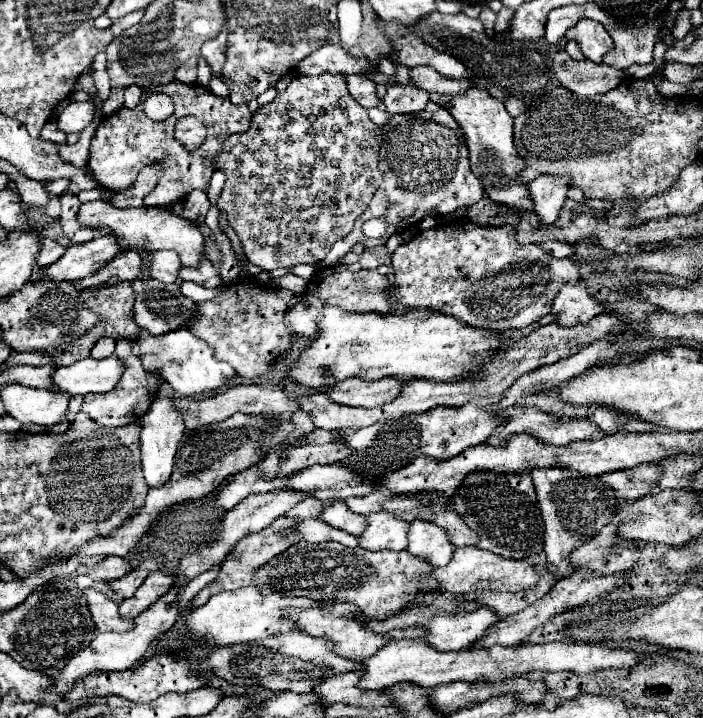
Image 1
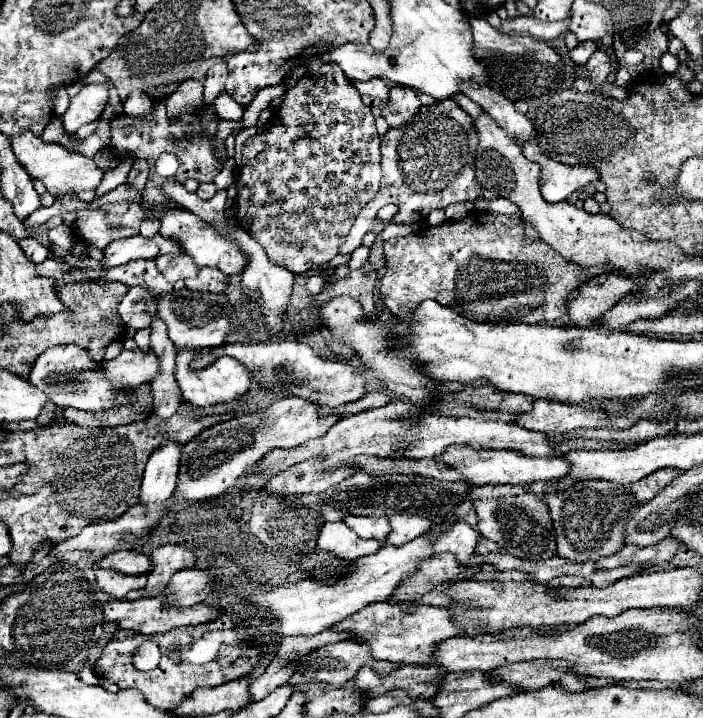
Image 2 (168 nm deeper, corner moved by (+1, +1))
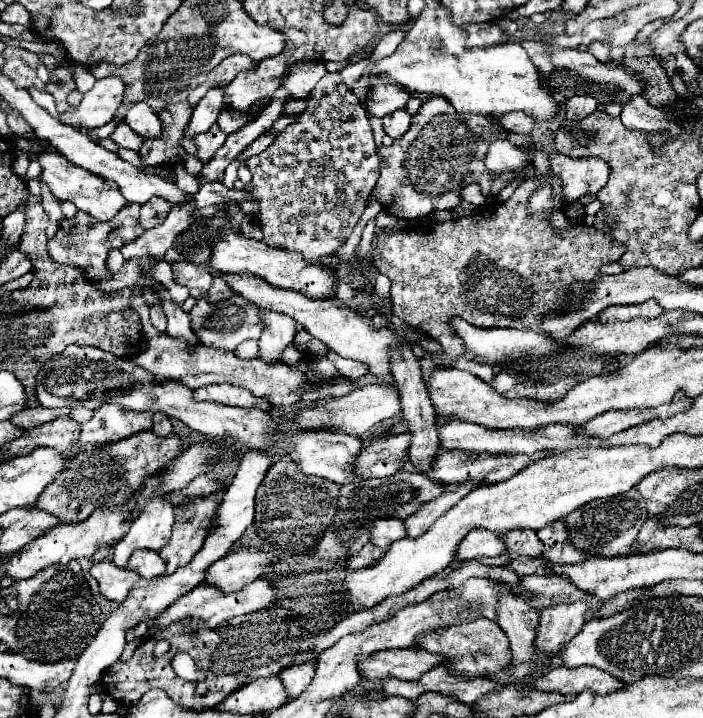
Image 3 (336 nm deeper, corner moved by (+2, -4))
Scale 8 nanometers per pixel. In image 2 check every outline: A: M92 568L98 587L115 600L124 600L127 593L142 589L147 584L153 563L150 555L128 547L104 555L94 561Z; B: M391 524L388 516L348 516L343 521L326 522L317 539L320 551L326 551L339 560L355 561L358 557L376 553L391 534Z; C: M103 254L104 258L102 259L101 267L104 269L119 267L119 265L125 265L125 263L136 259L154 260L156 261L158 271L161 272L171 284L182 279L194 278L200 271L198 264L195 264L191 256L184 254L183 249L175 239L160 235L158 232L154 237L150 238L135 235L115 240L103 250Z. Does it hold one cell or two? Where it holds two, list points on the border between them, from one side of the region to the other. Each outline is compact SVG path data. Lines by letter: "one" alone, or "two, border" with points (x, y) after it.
A: two, border (94, 569), (115, 568), (127, 574), (147, 574)
B: two, border (343, 520), (363, 538), (375, 538), (382, 543)
C: two, border (183, 254), (163, 253), (153, 259)

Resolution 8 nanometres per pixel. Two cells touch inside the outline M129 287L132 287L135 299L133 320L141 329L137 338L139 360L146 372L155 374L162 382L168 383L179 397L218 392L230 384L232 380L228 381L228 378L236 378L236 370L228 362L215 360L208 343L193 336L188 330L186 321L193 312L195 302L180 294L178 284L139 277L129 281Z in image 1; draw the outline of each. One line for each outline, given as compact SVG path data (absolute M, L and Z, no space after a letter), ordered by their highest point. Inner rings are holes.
M135 278L129 281L132 287L133 297L133 320L141 330L148 331L152 336L159 336L173 329L187 327L187 319L193 312L195 302L180 294L178 284L163 283L153 278Z
M188 327L173 329L159 336L152 336L148 331L141 330L137 343L140 348L139 360L144 370L150 374L155 374L162 382L168 383L169 387L173 388L175 395L179 397L192 397L195 394L199 395L209 391L218 392L230 384L232 380L228 381L228 378L232 378L232 376L236 378L237 376L236 370L228 365L228 362L215 360L212 348L208 346L208 343L197 336L193 336Z

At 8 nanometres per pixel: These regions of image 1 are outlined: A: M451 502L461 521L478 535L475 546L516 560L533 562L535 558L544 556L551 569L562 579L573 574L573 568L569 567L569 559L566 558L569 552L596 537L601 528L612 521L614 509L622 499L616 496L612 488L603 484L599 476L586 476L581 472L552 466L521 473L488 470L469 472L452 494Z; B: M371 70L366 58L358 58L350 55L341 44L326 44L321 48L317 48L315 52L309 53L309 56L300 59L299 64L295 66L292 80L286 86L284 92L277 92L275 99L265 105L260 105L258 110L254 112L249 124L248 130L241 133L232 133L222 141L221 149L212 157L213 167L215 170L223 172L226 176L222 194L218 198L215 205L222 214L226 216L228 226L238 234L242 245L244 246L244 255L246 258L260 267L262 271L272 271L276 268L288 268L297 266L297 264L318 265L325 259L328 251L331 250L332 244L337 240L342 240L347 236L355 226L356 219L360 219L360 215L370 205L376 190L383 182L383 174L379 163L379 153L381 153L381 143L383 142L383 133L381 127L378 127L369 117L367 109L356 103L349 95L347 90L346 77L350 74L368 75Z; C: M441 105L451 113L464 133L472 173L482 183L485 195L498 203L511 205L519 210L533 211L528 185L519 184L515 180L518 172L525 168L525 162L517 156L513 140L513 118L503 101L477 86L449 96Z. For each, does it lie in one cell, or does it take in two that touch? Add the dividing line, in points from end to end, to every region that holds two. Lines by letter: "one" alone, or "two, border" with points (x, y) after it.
A: two, border (529, 471), (543, 525), (544, 555)
B: two, border (295, 74), (318, 75), (339, 73), (345, 77)
C: one

